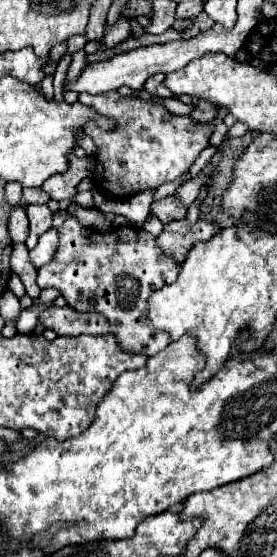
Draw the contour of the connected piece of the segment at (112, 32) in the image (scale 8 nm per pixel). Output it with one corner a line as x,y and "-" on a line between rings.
119,19
113,27
107,27
105,29
105,43
101,45
101,49
111,49
111,47
115,47
117,43
121,43
121,41
125,41
125,39
129,39
129,35
131,35
131,25
129,25
129,21
131,19

